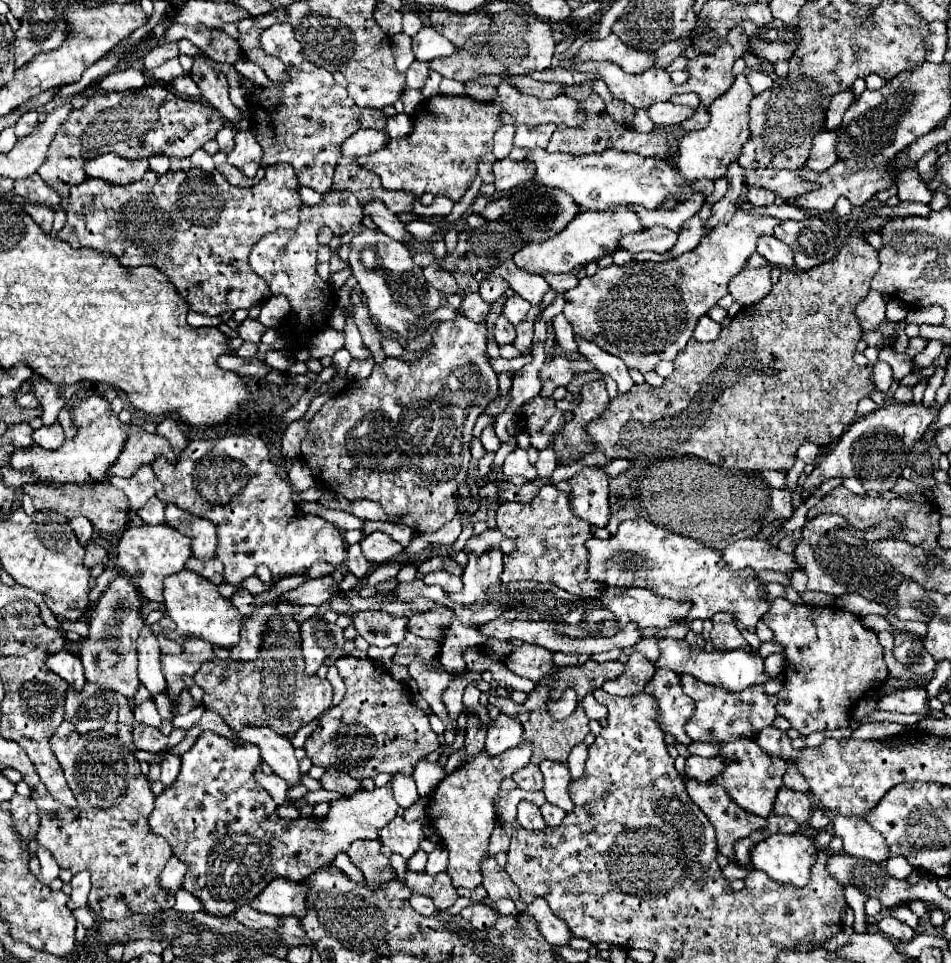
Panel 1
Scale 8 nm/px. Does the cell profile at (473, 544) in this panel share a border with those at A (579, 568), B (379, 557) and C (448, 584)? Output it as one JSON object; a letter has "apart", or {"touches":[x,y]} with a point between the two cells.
{"A":{"touches":[508,538]},"B":"apart","C":"apart"}

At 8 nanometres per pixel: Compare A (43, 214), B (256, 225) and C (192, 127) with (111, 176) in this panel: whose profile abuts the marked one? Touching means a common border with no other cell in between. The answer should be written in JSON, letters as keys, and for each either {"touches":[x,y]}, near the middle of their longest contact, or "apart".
{"A":"apart","B":{"touches":[110,182]},"C":{"touches":[101,152]}}

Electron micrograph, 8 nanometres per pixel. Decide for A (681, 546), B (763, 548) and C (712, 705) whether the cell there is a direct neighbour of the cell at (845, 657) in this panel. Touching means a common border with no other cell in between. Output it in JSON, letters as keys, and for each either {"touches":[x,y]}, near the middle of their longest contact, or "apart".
{"A":{"touches":[766,611]},"B":"apart","C":{"touches":[776,705]}}

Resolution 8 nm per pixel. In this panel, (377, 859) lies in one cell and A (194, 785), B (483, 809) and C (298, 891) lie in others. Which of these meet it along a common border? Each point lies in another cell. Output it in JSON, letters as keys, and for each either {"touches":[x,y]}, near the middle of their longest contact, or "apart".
{"A":{"touches":[361,839]},"B":"apart","C":"apart"}

